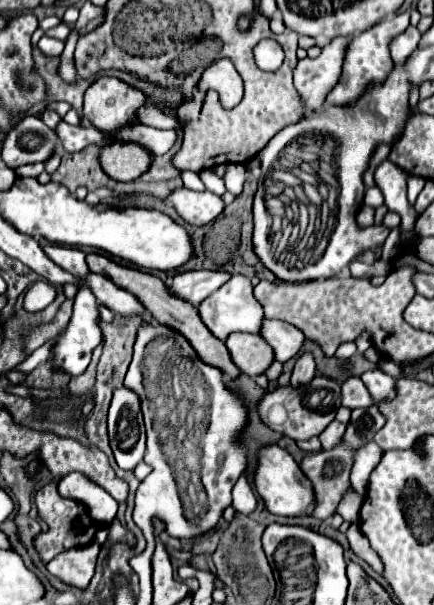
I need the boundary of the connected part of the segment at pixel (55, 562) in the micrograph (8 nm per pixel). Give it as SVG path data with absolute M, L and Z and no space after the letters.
M90 543L86 547L74 547L68 551L58 553L50 563L48 571L56 577L60 577L64 583L74 585L78 589L86 589L94 575L94 565L98 557L100 545Z

